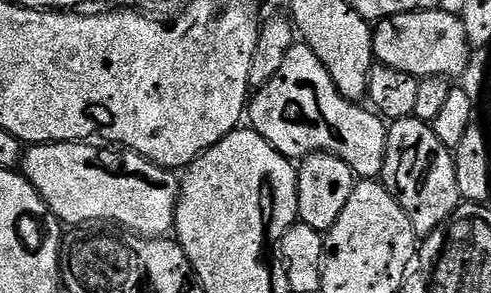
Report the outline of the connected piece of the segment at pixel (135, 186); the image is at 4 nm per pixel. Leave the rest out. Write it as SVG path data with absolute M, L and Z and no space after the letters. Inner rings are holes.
M86 140L30 145L22 157L22 173L64 225L116 224L135 234L168 235L177 211L178 175L134 150L93 144Z

